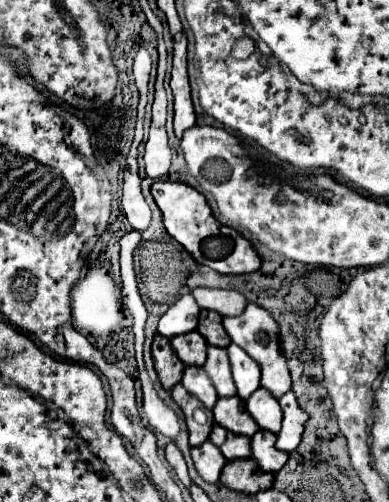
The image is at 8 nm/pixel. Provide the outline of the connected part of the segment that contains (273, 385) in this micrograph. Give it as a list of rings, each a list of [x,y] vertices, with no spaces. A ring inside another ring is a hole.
[[[249,303],[239,317],[225,317],[223,327],[229,333],[231,341],[235,345],[239,345],[249,357],[253,357],[257,361],[257,365],[261,367],[261,387],[265,387],[277,399],[281,395],[285,395],[291,389],[291,377],[289,377],[289,369],[285,365],[285,357],[281,353],[279,327],[277,327],[275,319],[265,309],[261,309],[259,305]]]

